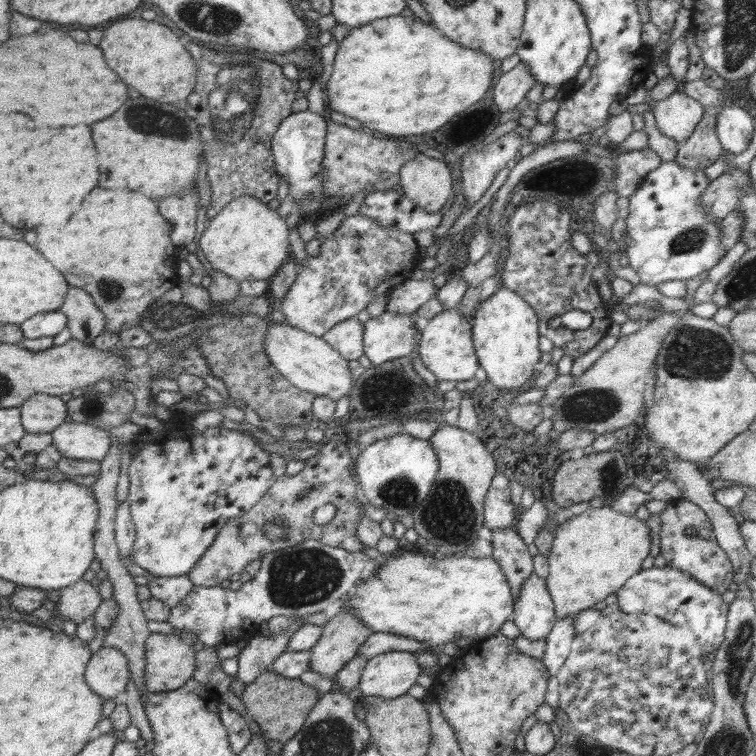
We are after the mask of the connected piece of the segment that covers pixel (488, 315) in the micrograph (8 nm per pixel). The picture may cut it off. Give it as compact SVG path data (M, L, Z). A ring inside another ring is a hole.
M502 286L492 297L479 302L473 311L472 343L478 364L487 373L488 382L517 395L536 374L534 364L540 362L538 319L532 309L516 292Z

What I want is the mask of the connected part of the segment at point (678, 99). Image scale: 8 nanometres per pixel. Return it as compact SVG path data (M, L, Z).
M642 86L632 90L625 99L630 107L647 103L662 134L680 142L694 132L705 108L685 92L674 92L663 100L653 100Z

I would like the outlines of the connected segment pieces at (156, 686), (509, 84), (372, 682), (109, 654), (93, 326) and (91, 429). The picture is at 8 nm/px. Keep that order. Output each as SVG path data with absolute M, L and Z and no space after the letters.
M151 633L145 649L144 683L147 692L174 690L192 678L197 652L179 633Z
M519 63L509 72L499 76L492 93L494 103L501 112L508 112L526 103L526 94L536 85L530 66Z
M392 651L368 659L359 688L364 696L396 698L408 694L420 676L417 654Z
M102 647L92 654L84 670L86 683L102 700L122 699L130 673L126 655L114 647Z
M68 286L69 290L59 310L67 316L67 329L72 339L92 345L107 325L106 315L96 306L93 299L80 288Z
M64 422L52 435L53 445L62 456L80 460L101 461L112 446L108 430L86 423Z

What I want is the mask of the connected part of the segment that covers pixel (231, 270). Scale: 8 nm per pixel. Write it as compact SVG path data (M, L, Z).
M244 195L232 199L224 208L210 219L197 245L211 266L224 272L238 282L246 279L269 281L278 269L292 258L290 243L288 243L288 224L278 211L268 207L268 203L258 197Z

